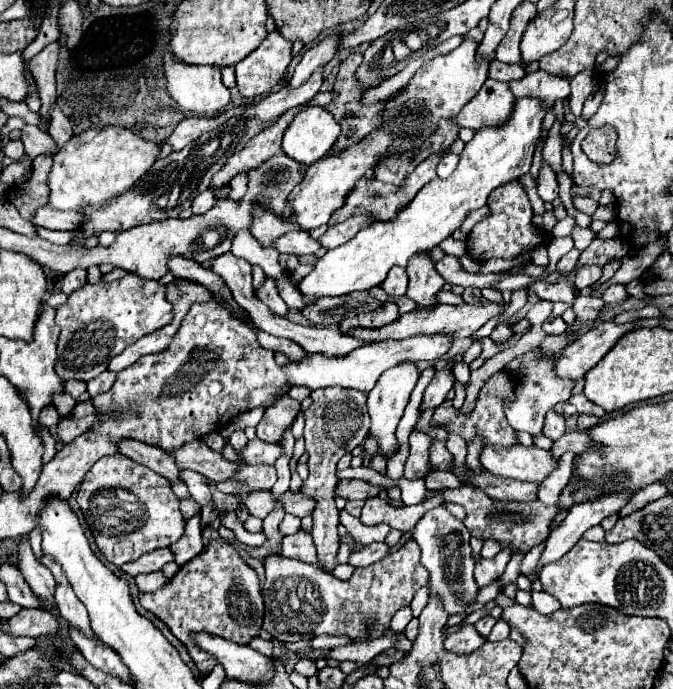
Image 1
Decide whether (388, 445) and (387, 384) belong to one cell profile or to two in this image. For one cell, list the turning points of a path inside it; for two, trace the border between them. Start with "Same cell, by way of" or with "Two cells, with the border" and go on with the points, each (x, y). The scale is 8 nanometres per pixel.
Same cell, by way of (382, 415)

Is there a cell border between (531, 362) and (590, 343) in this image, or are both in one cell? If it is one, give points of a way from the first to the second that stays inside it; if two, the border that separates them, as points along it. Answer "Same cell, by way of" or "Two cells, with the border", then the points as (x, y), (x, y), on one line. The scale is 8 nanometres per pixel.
Two cells, with the border (569, 342), (567, 347), (561, 348), (561, 351), (556, 353), (555, 357), (552, 357), (552, 369), (559, 378), (575, 382)

